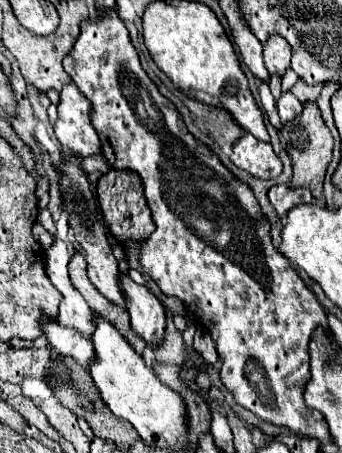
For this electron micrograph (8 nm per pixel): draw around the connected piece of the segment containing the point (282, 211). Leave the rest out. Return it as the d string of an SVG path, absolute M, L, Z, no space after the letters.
M286 184L272 186L270 192L268 192L268 196L270 196L270 202L272 202L274 210L278 212L280 220L284 220L286 214L288 214L288 210L292 210L294 206L298 206L298 204L310 204L312 202L312 194L308 192L308 188L296 188L296 190L292 190Z

